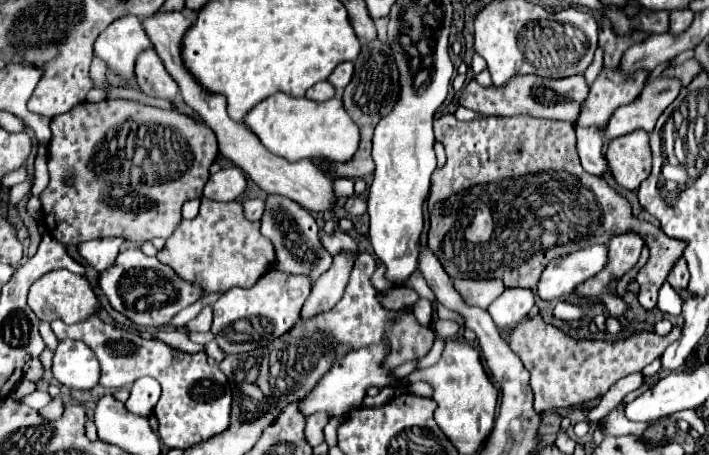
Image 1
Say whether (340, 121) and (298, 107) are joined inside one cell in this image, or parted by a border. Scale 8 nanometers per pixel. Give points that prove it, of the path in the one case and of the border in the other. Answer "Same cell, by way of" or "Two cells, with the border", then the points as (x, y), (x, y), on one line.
Same cell, by way of (322, 111)

